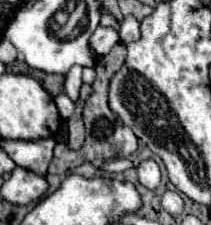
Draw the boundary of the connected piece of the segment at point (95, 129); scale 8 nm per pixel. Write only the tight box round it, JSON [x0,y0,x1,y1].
[49,41,137,173]

